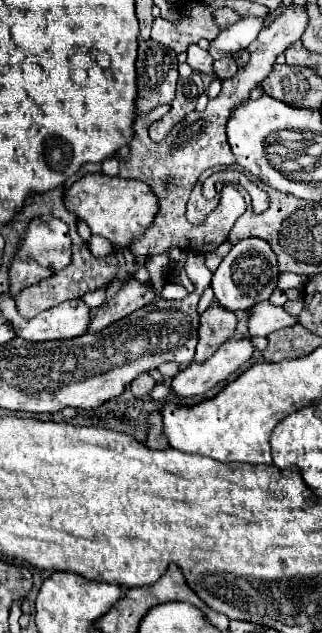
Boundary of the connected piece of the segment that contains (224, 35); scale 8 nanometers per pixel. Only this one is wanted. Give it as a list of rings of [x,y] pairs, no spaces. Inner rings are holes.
[[[264,16],[264,18],[244,18],[238,24],[230,26],[228,30],[220,32],[218,38],[210,42],[210,54],[212,54],[212,58],[218,60],[222,56],[232,56],[238,50],[248,48],[250,42],[262,30],[262,26],[264,26],[266,20],[268,20],[268,16]]]

